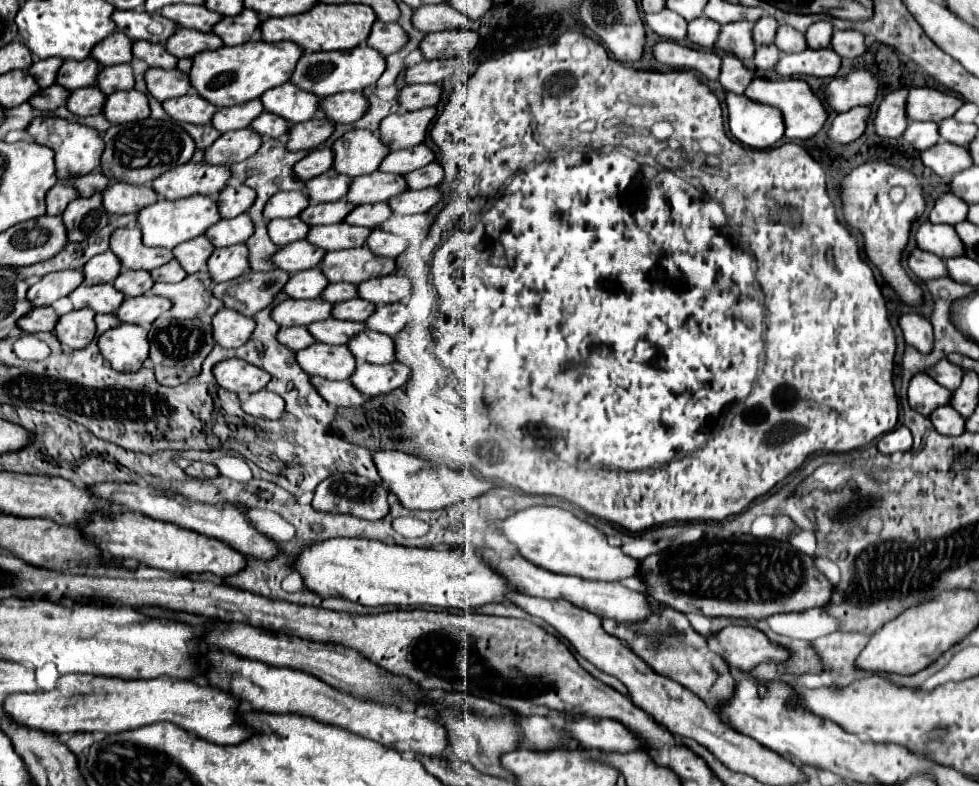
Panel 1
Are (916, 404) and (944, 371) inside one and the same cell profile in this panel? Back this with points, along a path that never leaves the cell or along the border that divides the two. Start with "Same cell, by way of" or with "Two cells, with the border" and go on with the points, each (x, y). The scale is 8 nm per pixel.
Two cells, with the border (924, 371), (935, 382), (938, 382), (952, 393)

